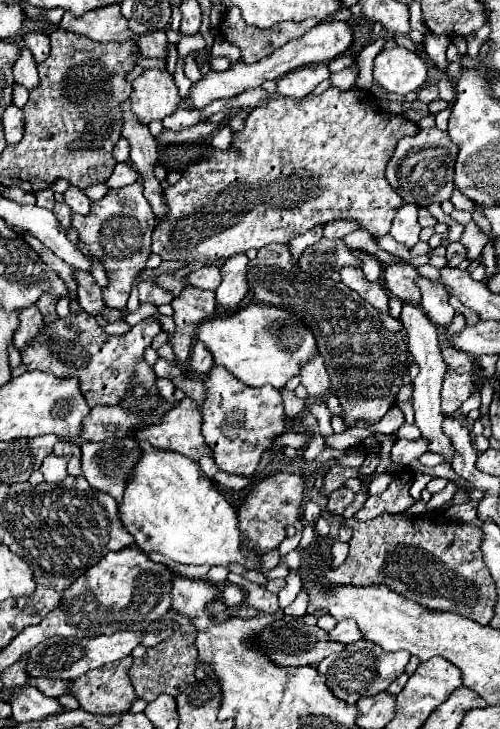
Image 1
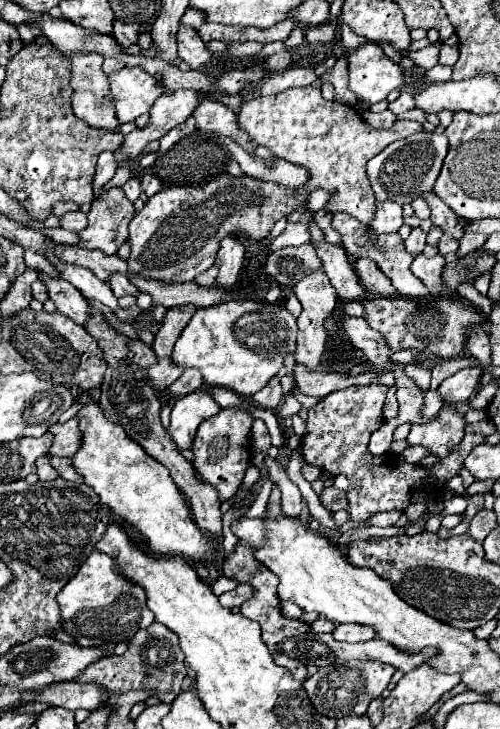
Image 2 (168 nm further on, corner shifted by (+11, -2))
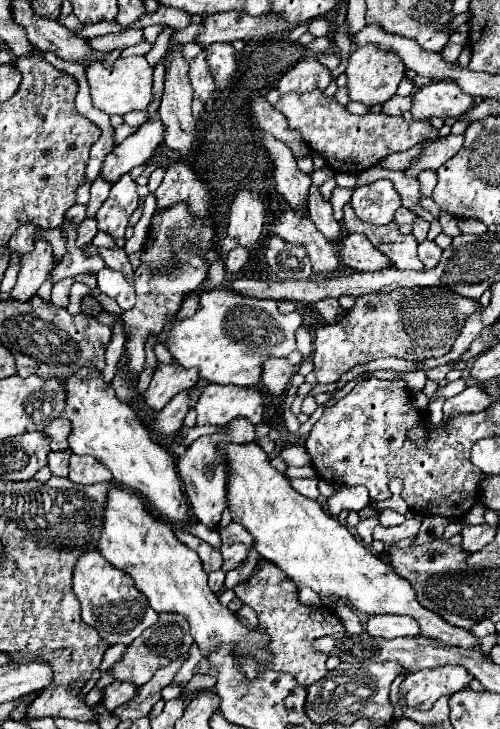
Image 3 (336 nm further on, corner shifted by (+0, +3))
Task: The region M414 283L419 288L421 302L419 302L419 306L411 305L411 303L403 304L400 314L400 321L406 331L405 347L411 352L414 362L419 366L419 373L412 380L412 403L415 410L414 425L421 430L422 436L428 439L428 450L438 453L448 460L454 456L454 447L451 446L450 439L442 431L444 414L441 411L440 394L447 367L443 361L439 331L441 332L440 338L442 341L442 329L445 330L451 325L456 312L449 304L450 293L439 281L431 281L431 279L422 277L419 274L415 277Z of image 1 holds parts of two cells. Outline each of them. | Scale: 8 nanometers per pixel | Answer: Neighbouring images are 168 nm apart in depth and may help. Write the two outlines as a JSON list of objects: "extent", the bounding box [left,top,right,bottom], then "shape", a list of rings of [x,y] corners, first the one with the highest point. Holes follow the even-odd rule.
[{"extent":[415,274,456,330],"shape":[[[420,274],[415,277],[415,286],[419,288],[421,302],[419,306],[432,323],[445,330],[451,325],[456,312],[449,304],[449,292],[439,281],[431,281]]]},{"extent":[400,303,454,460],"shape":[[[411,303],[403,304],[400,321],[406,331],[405,347],[411,352],[414,362],[419,366],[419,373],[412,380],[414,425],[421,430],[422,436],[428,439],[428,450],[438,453],[448,460],[454,456],[454,447],[451,446],[450,439],[442,431],[444,414],[441,411],[440,394],[444,375],[447,372],[442,356],[442,342],[439,343],[439,331],[442,341],[442,329],[427,318],[421,306],[411,305]]]}]

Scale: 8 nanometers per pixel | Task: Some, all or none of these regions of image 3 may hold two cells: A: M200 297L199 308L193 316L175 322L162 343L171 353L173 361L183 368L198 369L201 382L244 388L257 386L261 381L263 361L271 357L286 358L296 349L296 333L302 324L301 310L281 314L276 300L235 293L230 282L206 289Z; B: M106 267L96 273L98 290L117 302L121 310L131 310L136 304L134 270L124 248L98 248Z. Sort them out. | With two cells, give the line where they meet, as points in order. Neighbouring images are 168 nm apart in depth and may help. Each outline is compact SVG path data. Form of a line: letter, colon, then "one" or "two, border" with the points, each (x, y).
A: one
B: two, border (106, 267), (115, 269), (128, 277), (133, 275)

